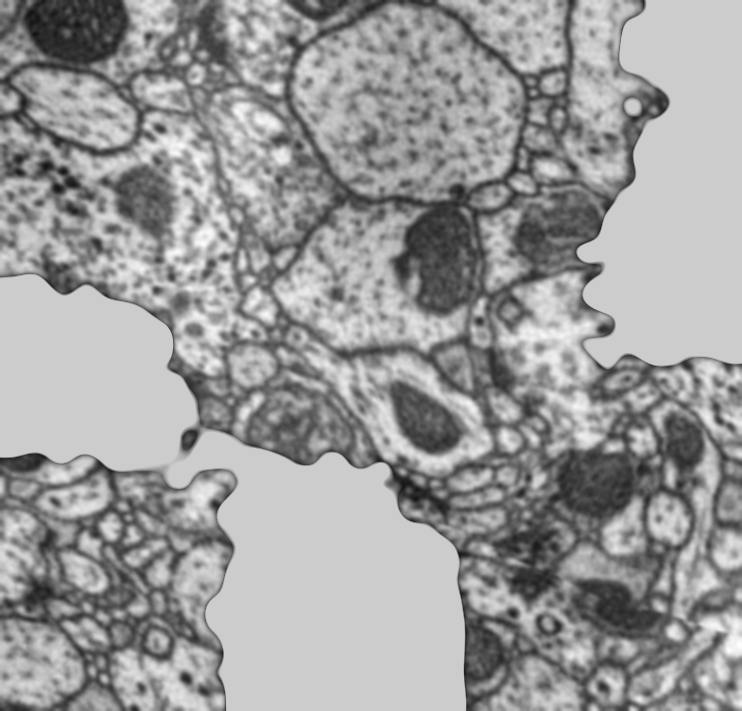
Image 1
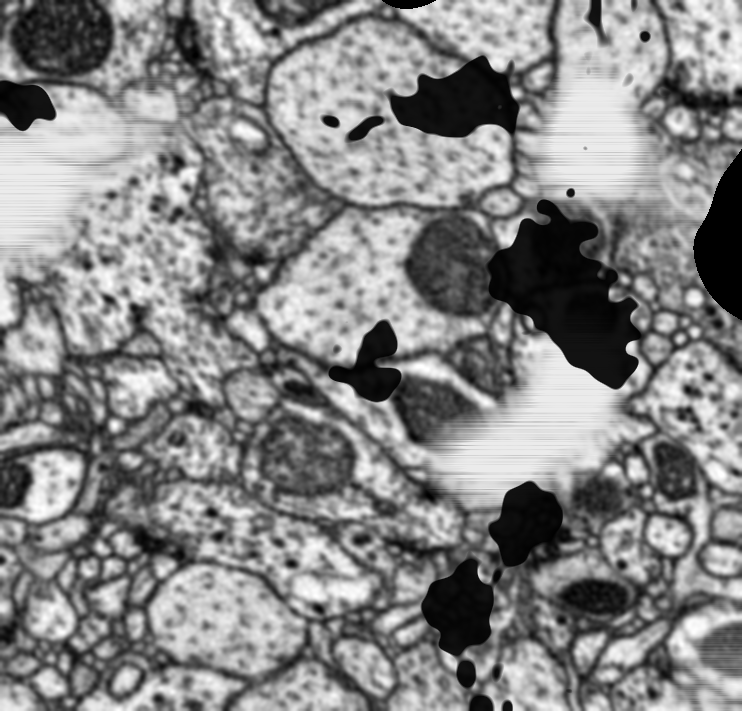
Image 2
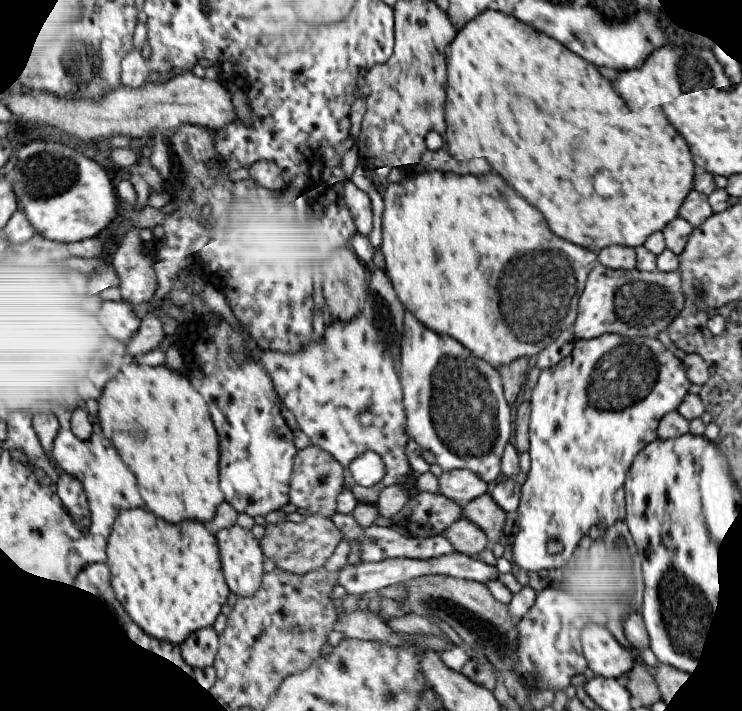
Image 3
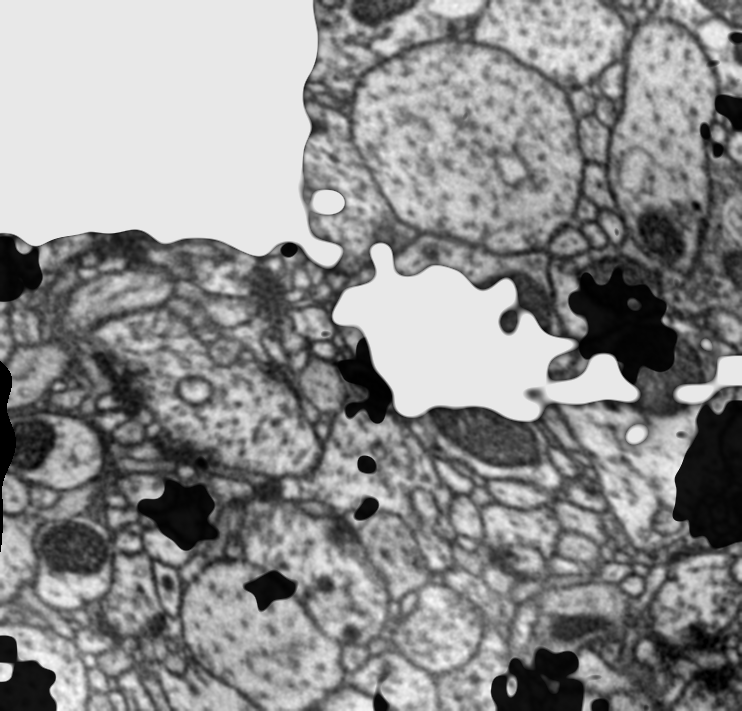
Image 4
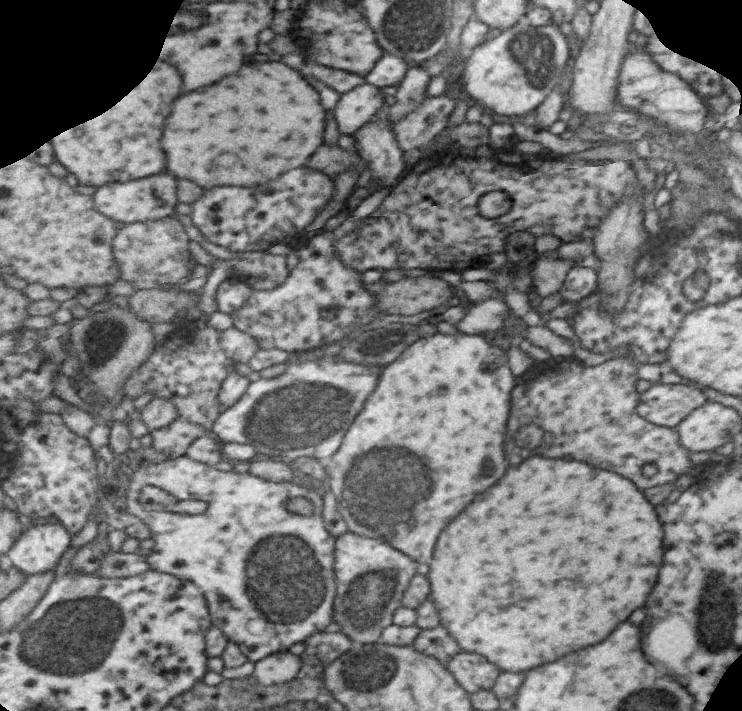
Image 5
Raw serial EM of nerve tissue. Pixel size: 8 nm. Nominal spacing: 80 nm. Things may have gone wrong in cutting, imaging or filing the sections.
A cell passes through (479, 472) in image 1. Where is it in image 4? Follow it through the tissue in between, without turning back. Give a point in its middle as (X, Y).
(519, 495)

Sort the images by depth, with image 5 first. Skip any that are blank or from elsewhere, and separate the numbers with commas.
5, 4, 3, 2, 1

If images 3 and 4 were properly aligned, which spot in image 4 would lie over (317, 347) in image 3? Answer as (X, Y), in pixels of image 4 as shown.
(321, 438)

